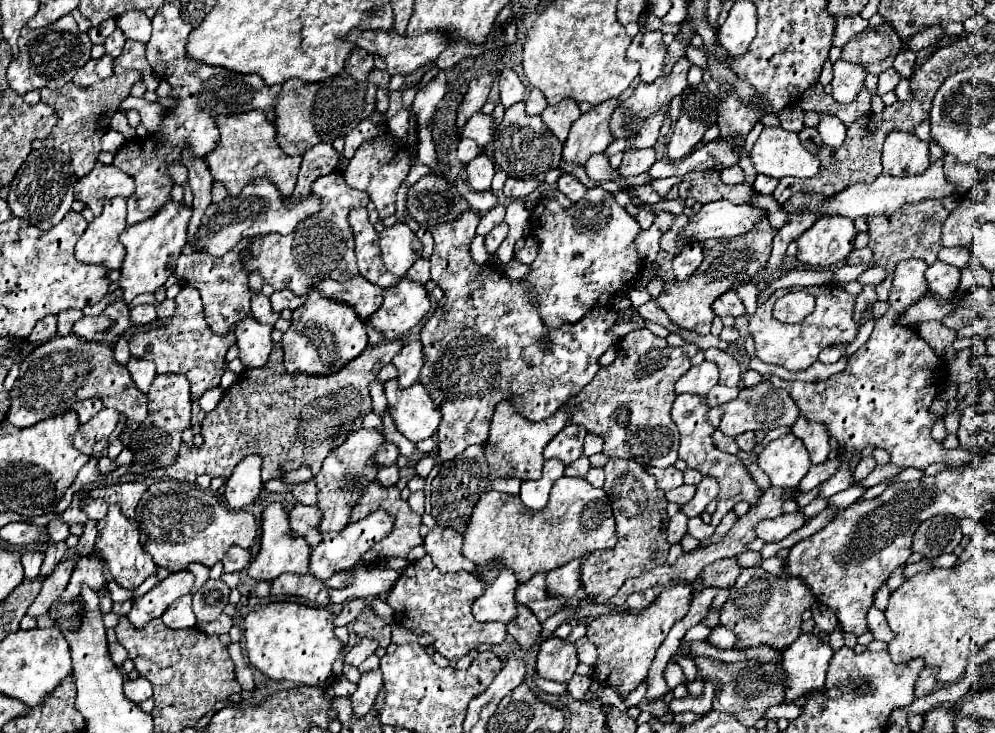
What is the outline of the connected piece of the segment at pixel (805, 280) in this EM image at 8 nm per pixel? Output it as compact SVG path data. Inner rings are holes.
M791 270L791 272L787 272L785 276L781 276L779 280L773 280L769 286L767 286L767 290L763 290L761 294L759 294L759 304L763 304L775 290L779 290L779 288L783 288L783 286L787 286L787 288L791 288L791 286L821 286L821 284L829 284L833 280L833 272L829 272L829 270Z

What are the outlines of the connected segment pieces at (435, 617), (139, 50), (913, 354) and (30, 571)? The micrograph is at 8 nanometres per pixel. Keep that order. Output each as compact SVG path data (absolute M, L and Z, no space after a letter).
M425 556L417 562L411 562L395 582L389 592L389 606L393 608L393 618L399 626L415 632L429 634L435 650L447 660L459 660L467 652L475 650L479 644L501 644L507 638L507 630L499 622L481 624L471 614L471 604L483 594L483 582L469 572L443 574L431 562L431 556Z
M127 40L125 48L121 52L121 56L115 58L115 74L121 74L123 70L137 70L141 72L143 80L145 80L146 89L155 92L159 80L153 76L151 66L145 60L145 44L143 42L135 42L135 40Z
M923 260L899 262L889 292L889 310L875 322L871 338L847 360L843 372L825 382L787 382L781 378L771 378L773 386L785 388L791 394L803 418L825 424L827 432L839 442L841 470L821 484L821 498L831 498L851 486L853 480L849 464L853 450L863 450L869 444L887 450L891 454L891 462L903 468L913 466L923 470L935 462L963 466L979 458L977 452L967 452L963 448L945 450L943 444L931 438L931 428L939 416L931 416L929 406L937 396L937 374L941 374L941 360L919 336L917 328L897 322L909 306L919 302L929 292L925 270L927 264Z
M27 552L21 556L23 568L25 568L25 580L35 580L39 576L39 568L43 564L43 554L41 552Z

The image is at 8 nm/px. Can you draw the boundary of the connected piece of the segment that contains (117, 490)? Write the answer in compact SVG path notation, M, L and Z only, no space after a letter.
M123 482L105 488L95 488L91 490L91 496L101 498L107 504L119 504L123 516L127 516L127 520L135 520L135 508L145 492L147 492L145 482Z

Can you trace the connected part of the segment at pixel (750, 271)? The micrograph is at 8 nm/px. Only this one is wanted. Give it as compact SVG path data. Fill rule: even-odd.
M761 220L751 232L739 236L739 238L727 238L727 240L705 240L703 242L703 254L705 260L699 266L699 270L687 280L687 282L667 282L665 292L657 298L659 306L667 312L673 324L695 330L697 334L709 334L711 322L715 318L711 304L727 290L735 288L735 284L749 282L755 278L755 274L765 268L769 256L771 256L771 244L775 238L775 228L769 224L769 220Z

